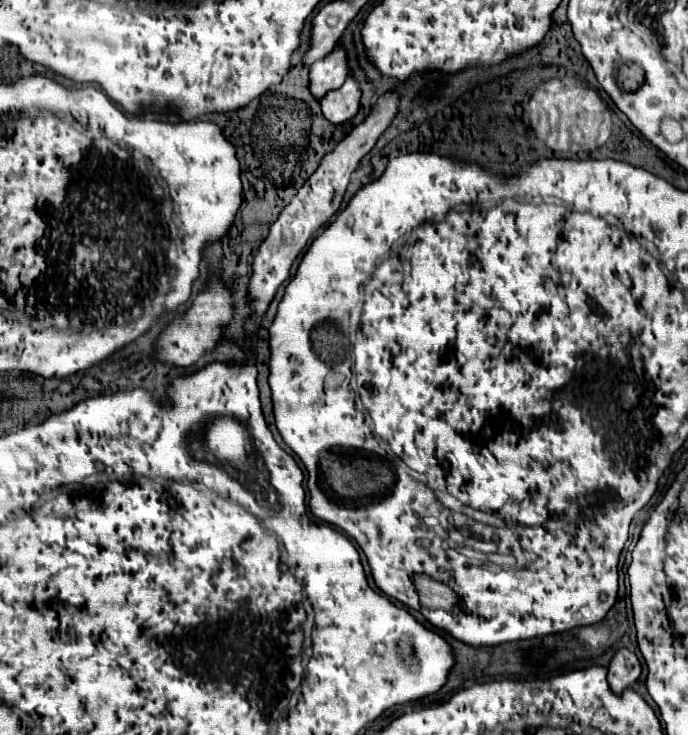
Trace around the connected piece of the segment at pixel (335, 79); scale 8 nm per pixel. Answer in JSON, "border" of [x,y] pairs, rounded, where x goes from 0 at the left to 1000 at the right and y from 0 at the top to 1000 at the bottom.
{"border":[[[496,59],[487,61],[487,67],[455,86],[449,107],[452,107],[452,127],[458,132],[469,132],[475,124],[493,121],[507,102],[507,83],[504,83],[504,69]]]}

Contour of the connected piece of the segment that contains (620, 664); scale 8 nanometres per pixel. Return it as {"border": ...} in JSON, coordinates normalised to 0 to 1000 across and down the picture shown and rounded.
{"border":[[[897,883],[885,899],[885,916],[882,927],[894,943],[903,943],[908,935],[923,929],[923,924],[932,918],[932,905],[920,886],[914,883]]]}

